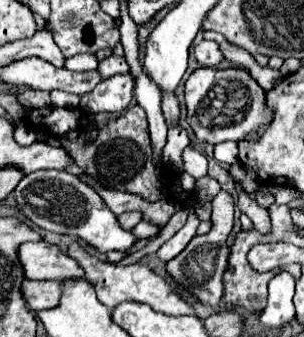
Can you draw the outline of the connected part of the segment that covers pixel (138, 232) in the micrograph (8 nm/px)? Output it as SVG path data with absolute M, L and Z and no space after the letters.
M141 221L137 227L133 227L133 233L135 233L135 237L151 237L151 235L155 235L155 233L159 233L159 227L155 227L155 225L149 225L147 221Z

